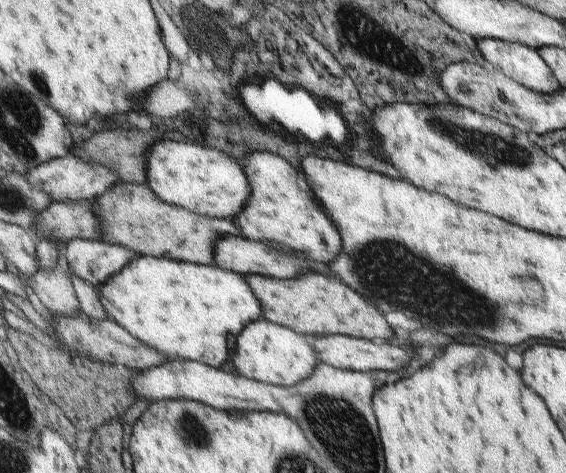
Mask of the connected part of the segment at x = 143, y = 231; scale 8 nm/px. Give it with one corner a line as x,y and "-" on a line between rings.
119,181
96,198
93,205
102,227
101,241
126,247
142,256
213,265
214,241
225,234
241,236
231,218
223,220
198,216
187,208
164,202
147,183

